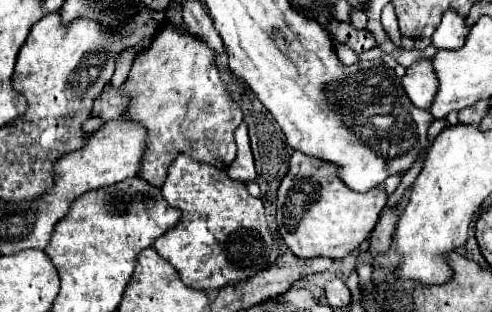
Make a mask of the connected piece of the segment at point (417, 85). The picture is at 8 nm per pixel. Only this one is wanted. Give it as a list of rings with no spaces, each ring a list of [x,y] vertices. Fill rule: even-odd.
[[[421,58],[406,69],[401,84],[409,96],[409,100],[417,108],[429,108],[437,94],[437,76],[433,74],[433,64],[429,58]]]

